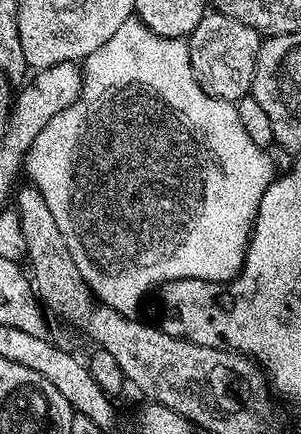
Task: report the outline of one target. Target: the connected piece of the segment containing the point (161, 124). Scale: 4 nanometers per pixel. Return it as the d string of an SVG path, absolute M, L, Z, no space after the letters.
M91 55L82 63L81 69L83 90L79 101L53 116L53 120L41 128L37 140L33 140L25 155L25 170L27 166L30 185L36 186L41 196L45 196L53 220L57 220L57 228L61 228L65 235L65 244L69 244L69 252L81 276L95 291L96 298L106 306L114 306L120 314L131 316L154 286L162 287L176 280L226 284L236 278L247 254L247 241L251 239L251 227L255 225L261 196L265 196L269 184L277 177L268 151L249 140L249 132L245 132L241 124L238 105L209 96L197 84L193 74L107 74L107 58L92 58Z

